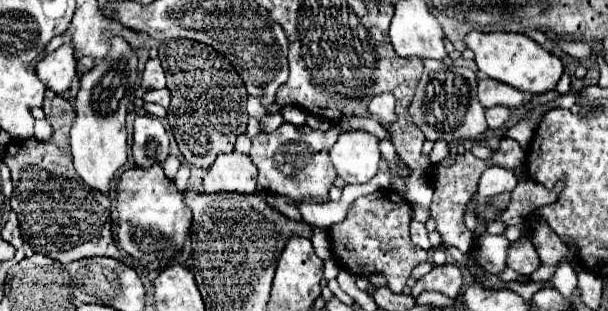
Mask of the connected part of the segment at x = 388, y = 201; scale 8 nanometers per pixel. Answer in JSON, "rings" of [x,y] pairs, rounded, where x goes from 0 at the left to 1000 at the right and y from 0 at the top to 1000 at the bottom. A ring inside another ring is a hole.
{"rings":[[[622,611],[582,643],[569,682],[569,707],[539,733],[546,823],[553,849],[582,887],[628,881],[645,939],[661,939],[684,849],[701,842],[701,804],[678,785],[671,727],[678,707],[674,656],[648,611]]]}

